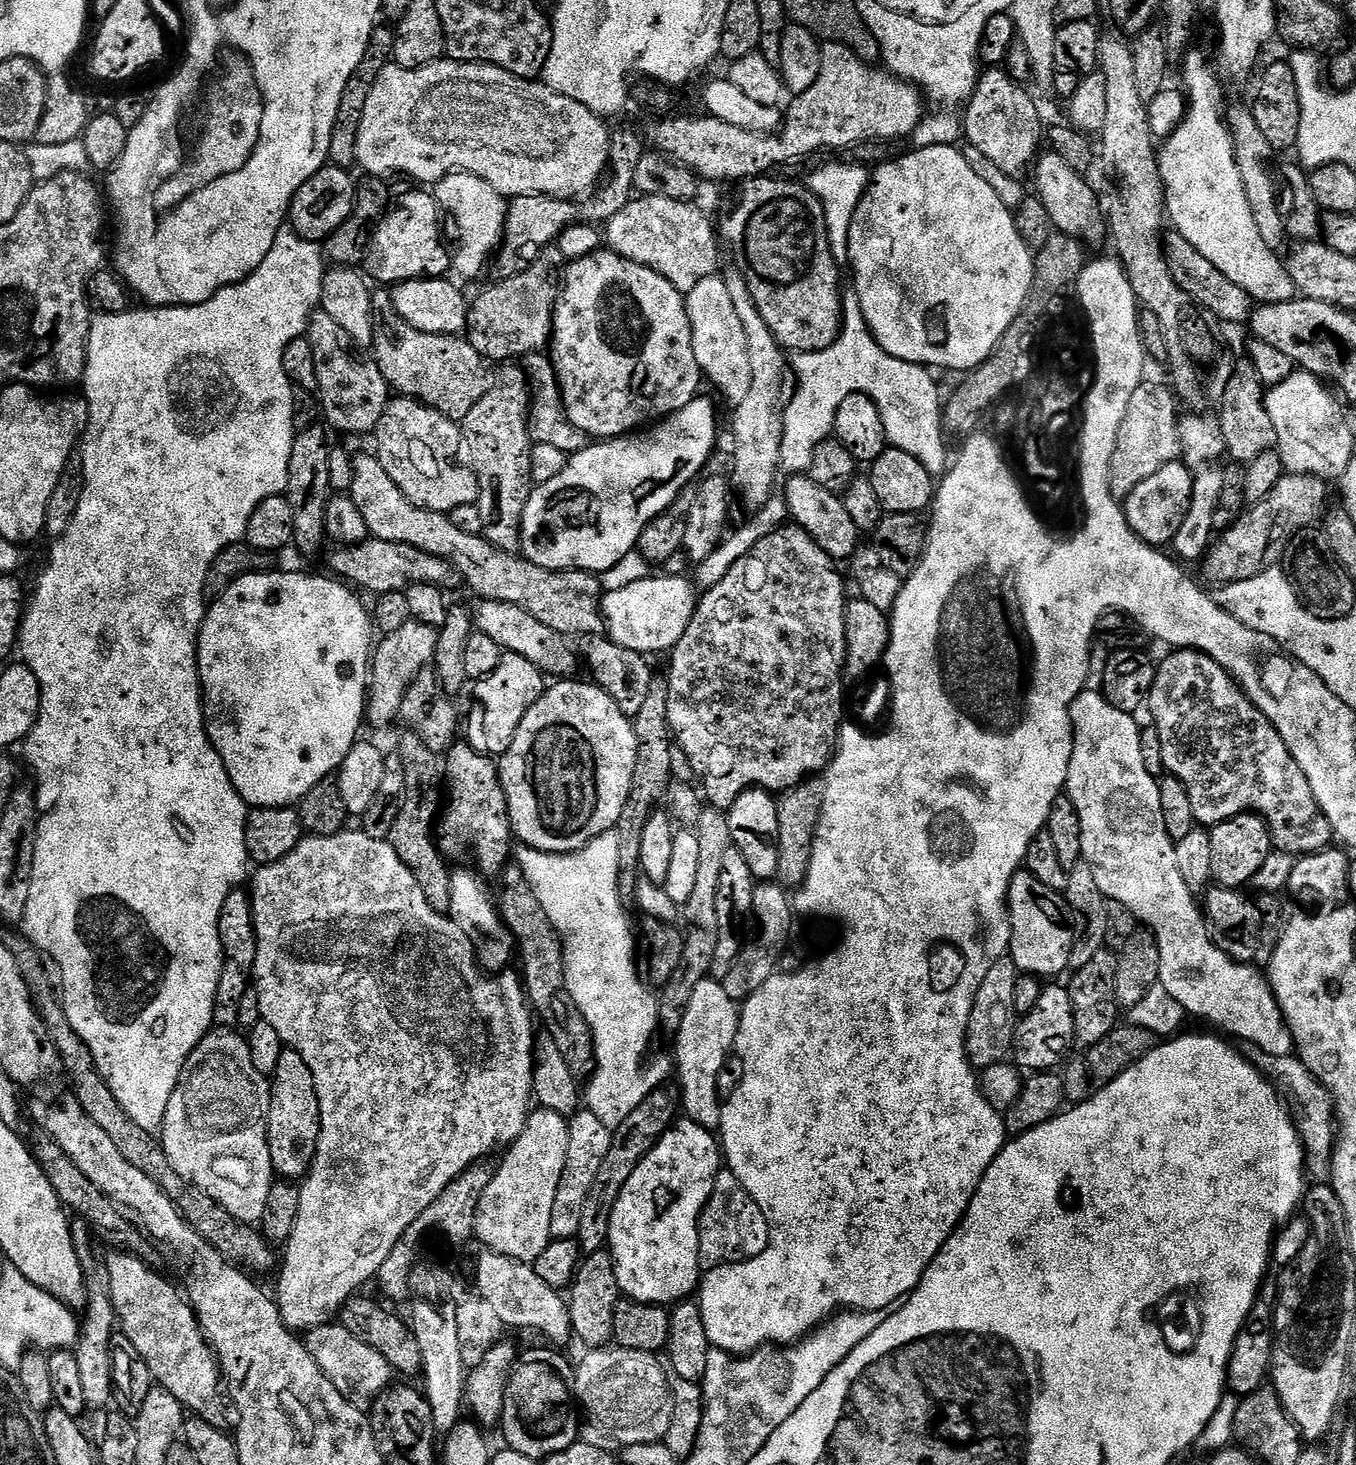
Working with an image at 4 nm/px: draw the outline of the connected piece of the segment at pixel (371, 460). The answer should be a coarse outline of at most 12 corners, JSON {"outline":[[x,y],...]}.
{"outline":[[374,454],[350,495],[375,539],[448,560],[480,600],[565,638],[605,627],[593,573],[551,572],[419,508]]}

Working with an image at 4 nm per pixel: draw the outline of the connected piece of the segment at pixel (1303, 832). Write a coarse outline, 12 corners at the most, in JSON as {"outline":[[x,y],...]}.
{"outline":[[1172,650],[1150,716],[1208,748],[1197,825],[1243,812],[1299,858],[1334,833],[1278,730],[1214,658]]}

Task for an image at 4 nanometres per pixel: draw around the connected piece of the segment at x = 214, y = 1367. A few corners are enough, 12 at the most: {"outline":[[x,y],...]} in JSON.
{"outline":[[138,1256],[102,1267],[119,1331],[189,1413],[219,1425],[222,1369],[191,1304]]}

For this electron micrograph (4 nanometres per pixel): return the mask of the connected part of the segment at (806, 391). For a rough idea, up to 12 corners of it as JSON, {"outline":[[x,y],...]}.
{"outline":[[855,291],[839,338],[793,353],[772,498],[809,467],[850,394],[891,447],[943,454],[935,375],[882,350]]}

